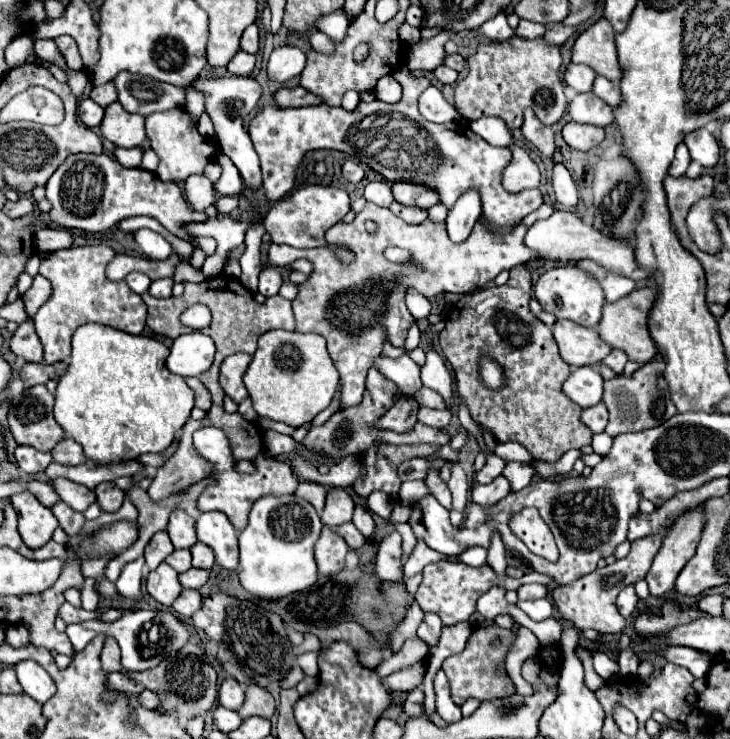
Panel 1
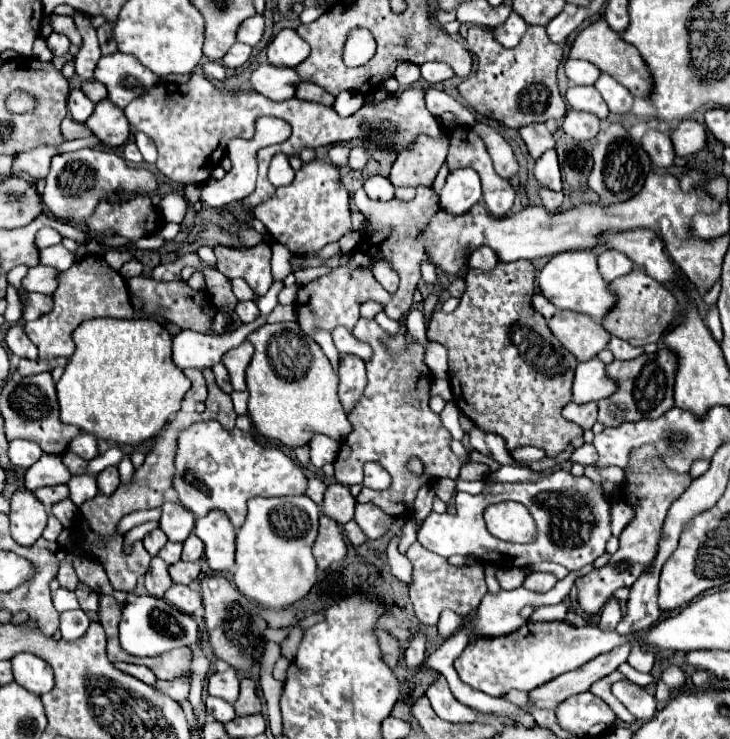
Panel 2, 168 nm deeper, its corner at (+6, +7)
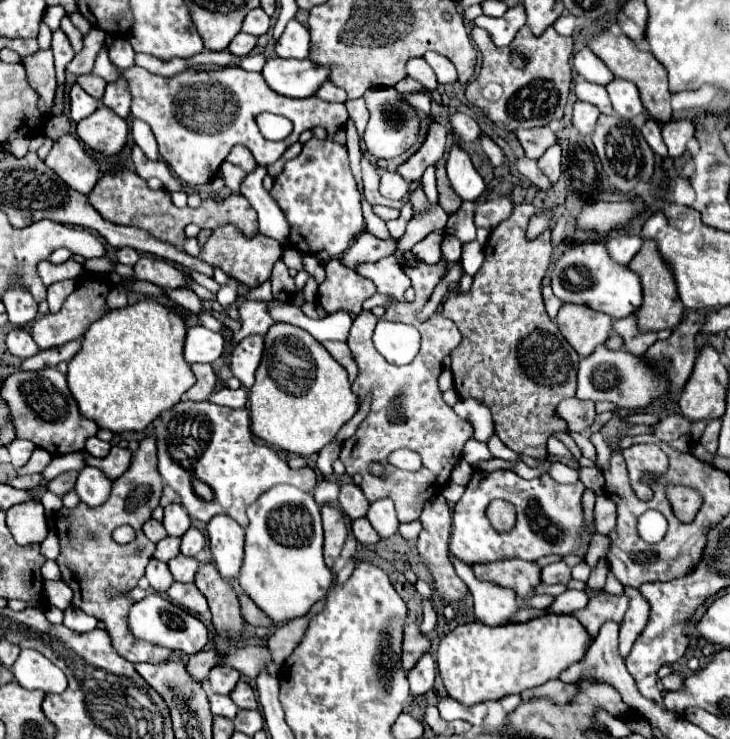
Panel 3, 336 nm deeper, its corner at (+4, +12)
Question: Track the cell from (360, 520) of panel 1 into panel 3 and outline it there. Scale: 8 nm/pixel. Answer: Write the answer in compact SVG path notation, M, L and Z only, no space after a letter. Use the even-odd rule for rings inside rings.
M391 500L373 502L369 506L367 518L369 518L371 526L379 532L381 538L393 536L397 532L397 528L399 528L399 520L397 520L397 514L395 514L395 508L393 508Z

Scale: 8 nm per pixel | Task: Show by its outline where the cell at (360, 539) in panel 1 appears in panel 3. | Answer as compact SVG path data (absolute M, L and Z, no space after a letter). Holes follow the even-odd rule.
M357 518L353 520L353 534L361 544L377 544L381 538L375 532L375 528L369 524L367 518Z

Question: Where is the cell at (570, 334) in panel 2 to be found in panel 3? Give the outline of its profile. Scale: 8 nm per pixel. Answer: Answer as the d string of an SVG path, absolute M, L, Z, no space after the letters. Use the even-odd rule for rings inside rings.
M563 304L557 314L557 324L579 356L589 356L613 330L609 316L593 312L581 304Z

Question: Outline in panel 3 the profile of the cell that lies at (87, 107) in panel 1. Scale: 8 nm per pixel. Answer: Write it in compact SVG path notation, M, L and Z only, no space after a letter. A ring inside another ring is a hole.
M73 84L69 90L69 102L71 102L71 120L79 122L87 116L91 116L99 108L99 100L85 94L85 90L79 84Z

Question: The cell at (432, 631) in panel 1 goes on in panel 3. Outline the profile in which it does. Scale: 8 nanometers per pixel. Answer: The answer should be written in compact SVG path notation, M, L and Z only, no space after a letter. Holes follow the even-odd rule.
M425 654L411 672L407 672L409 684L411 684L411 696L423 696L425 692L429 692L433 688L433 680L435 680L435 662L431 658L431 654Z

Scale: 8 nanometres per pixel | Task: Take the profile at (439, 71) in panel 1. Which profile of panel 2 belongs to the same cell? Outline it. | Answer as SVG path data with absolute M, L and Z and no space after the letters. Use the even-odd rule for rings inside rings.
M423 63L421 65L421 77L431 85L435 85L439 81L445 81L445 79L449 79L453 75L455 75L453 69L449 65L445 65L445 63Z

